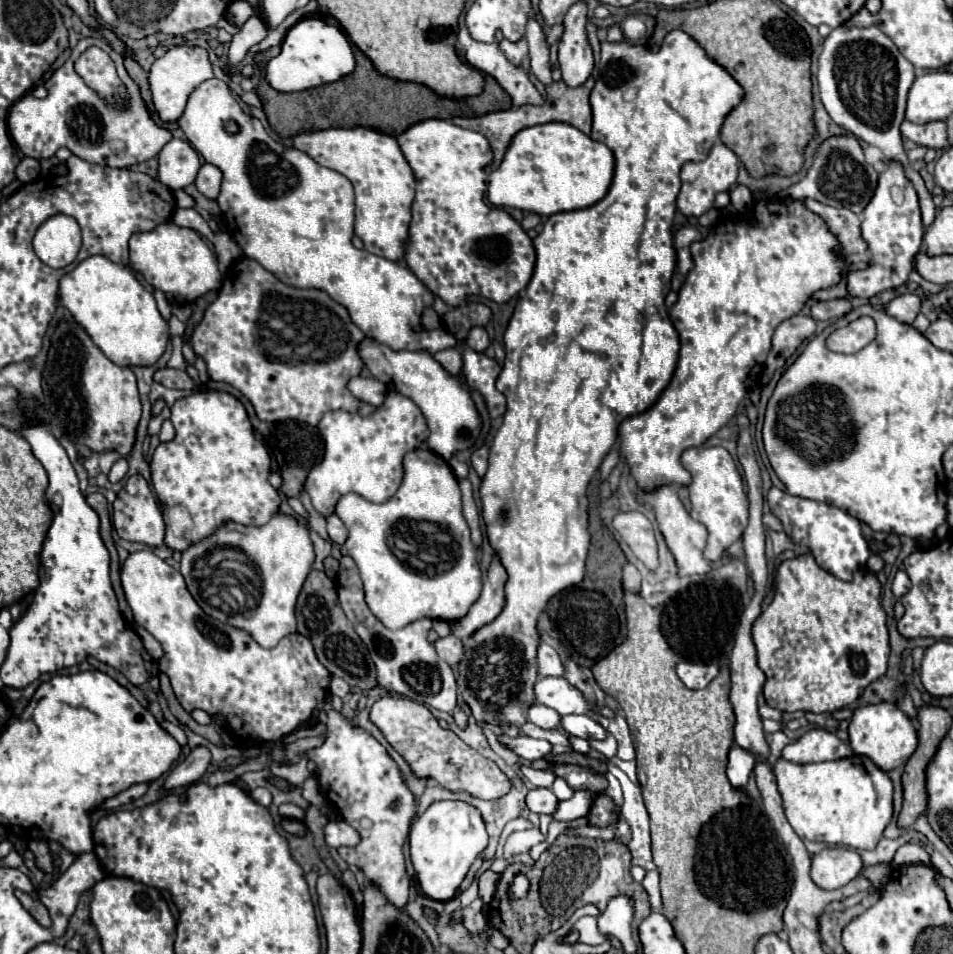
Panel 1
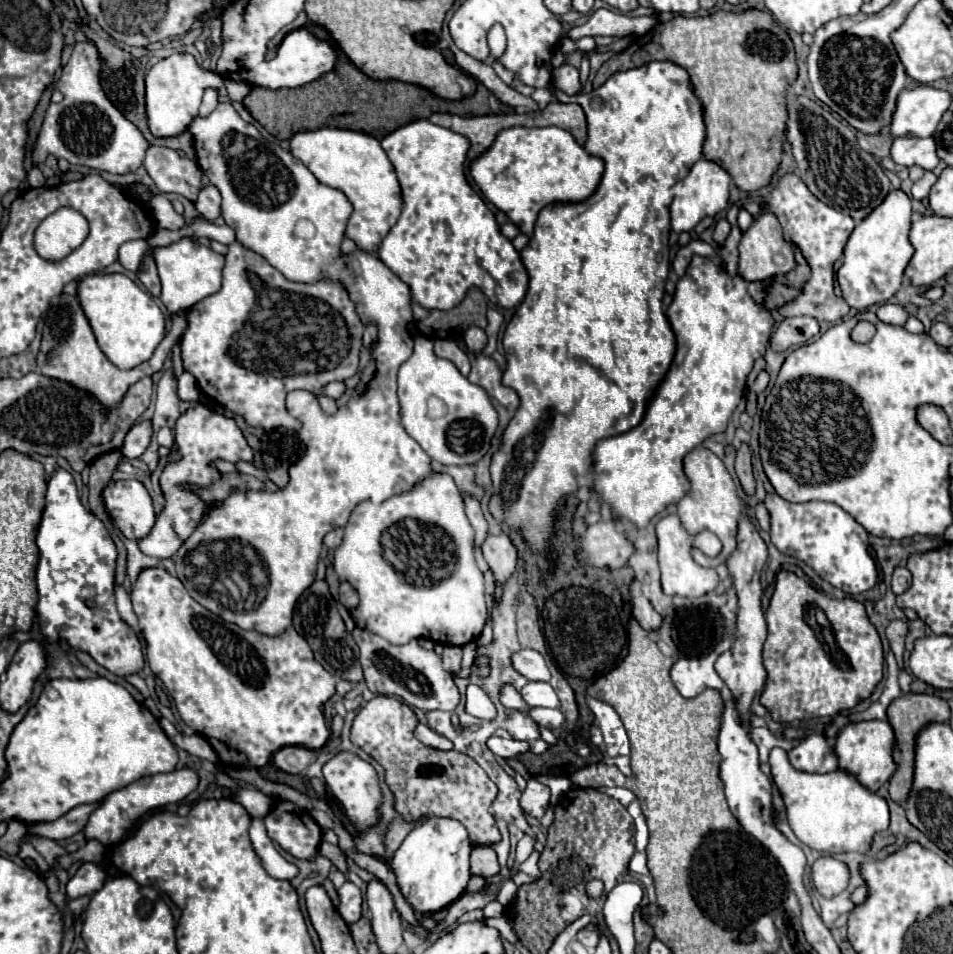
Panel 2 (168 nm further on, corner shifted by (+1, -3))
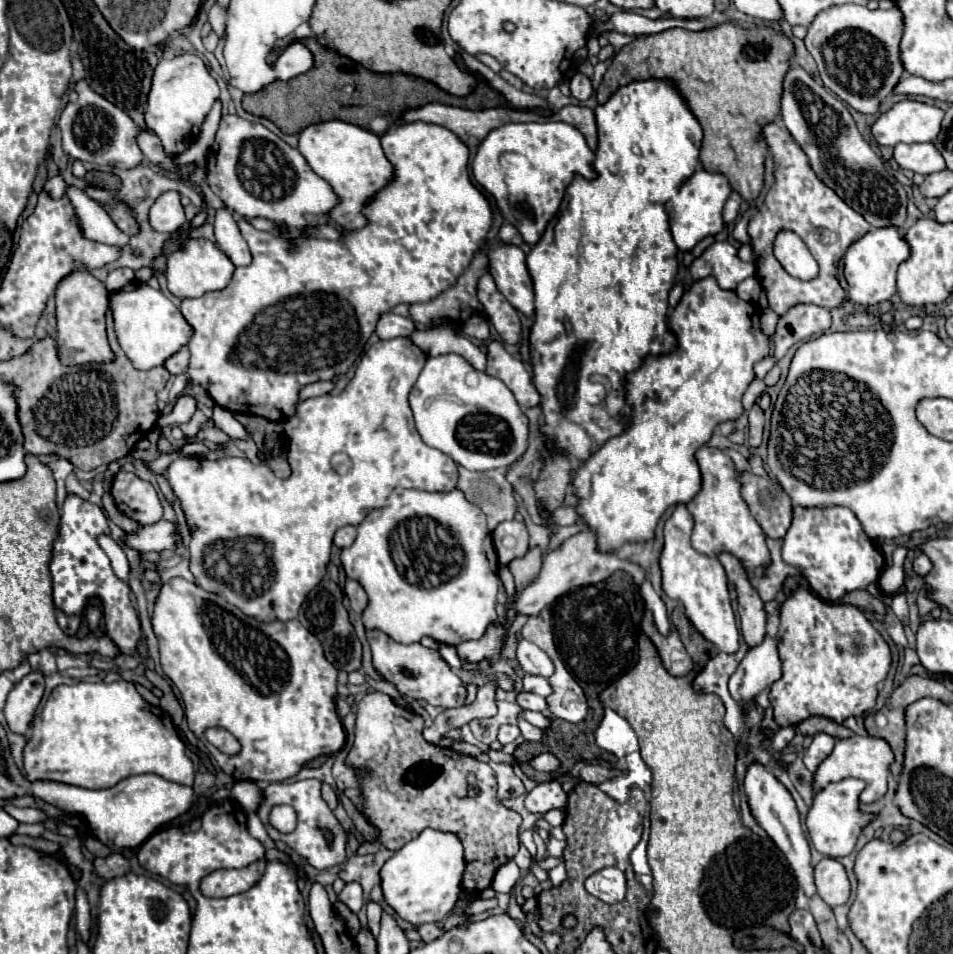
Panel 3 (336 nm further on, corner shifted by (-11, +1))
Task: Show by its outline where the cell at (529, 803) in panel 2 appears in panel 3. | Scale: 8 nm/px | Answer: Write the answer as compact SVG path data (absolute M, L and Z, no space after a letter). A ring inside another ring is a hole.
M542 782L526 794L526 810L546 814L552 808L566 808L566 792L558 782Z

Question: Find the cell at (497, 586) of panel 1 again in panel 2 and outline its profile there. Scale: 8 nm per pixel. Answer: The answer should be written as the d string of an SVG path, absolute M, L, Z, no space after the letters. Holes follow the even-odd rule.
M490 534L482 544L482 552L484 552L484 558L496 580L494 596L496 596L496 600L500 600L504 582L516 572L516 564L518 564L516 548L506 534L496 534L496 536Z

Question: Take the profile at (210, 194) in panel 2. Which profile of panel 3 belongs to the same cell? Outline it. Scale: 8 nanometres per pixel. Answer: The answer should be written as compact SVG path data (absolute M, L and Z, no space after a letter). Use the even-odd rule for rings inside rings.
M222 208L216 212L214 234L216 234L216 246L230 258L230 262L234 266L248 266L252 262L248 244L242 238L242 234L232 218L232 212L228 208Z

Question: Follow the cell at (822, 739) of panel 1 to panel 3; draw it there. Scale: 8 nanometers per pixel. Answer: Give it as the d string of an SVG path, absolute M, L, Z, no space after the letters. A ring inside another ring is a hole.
M816 734L814 740L812 740L812 744L810 744L810 748L804 754L804 766L810 772L814 772L818 768L818 764L832 754L834 744L836 744L836 738L828 736L828 734Z

